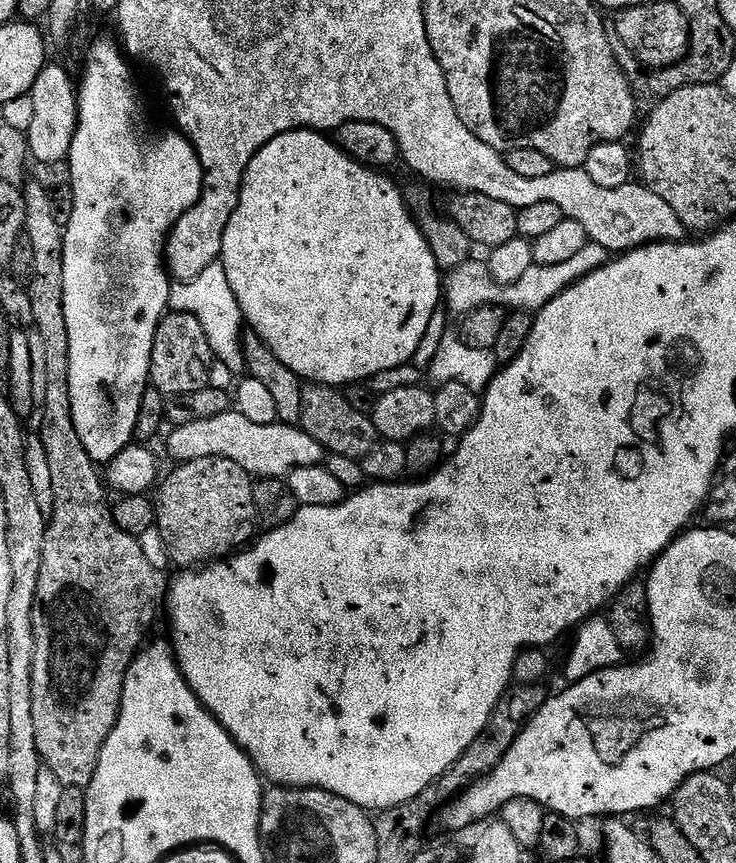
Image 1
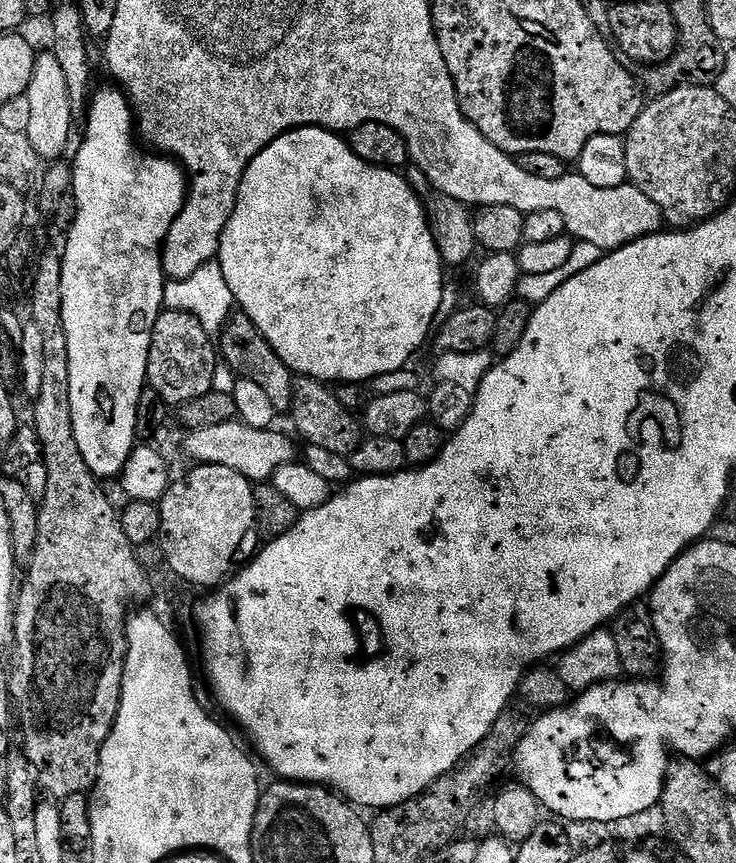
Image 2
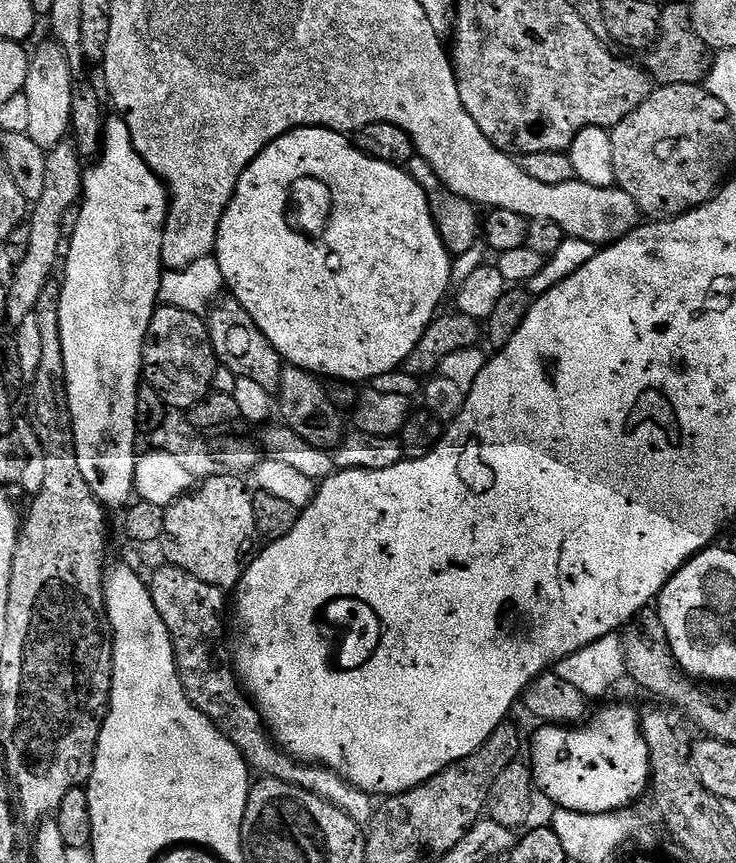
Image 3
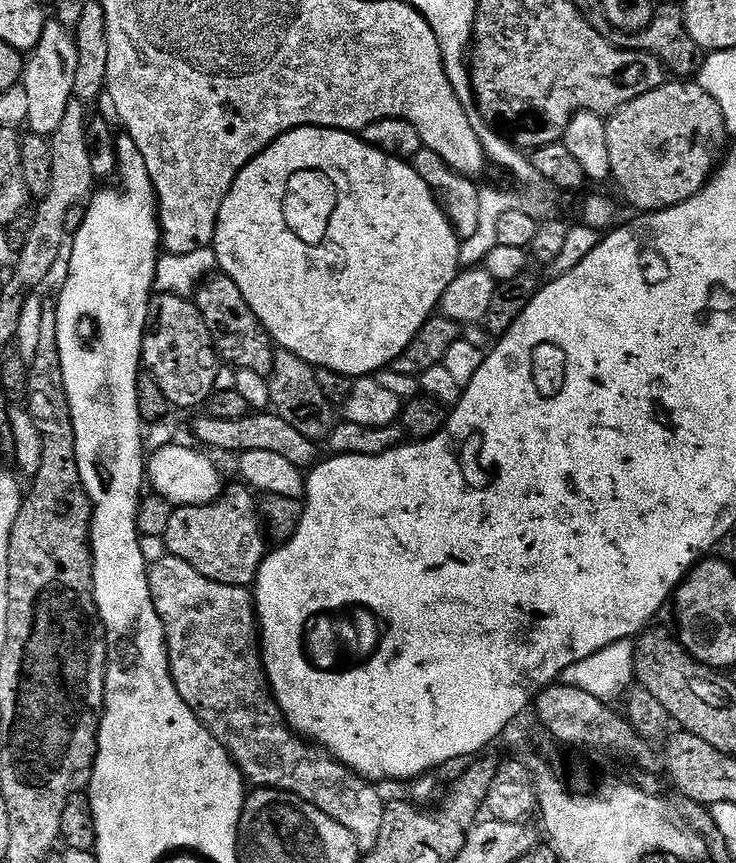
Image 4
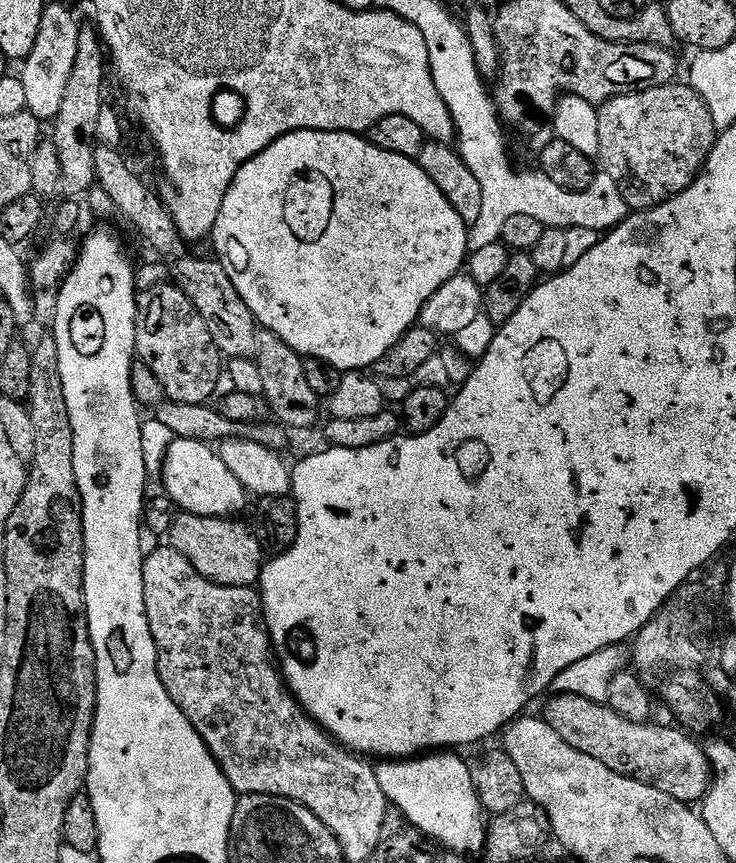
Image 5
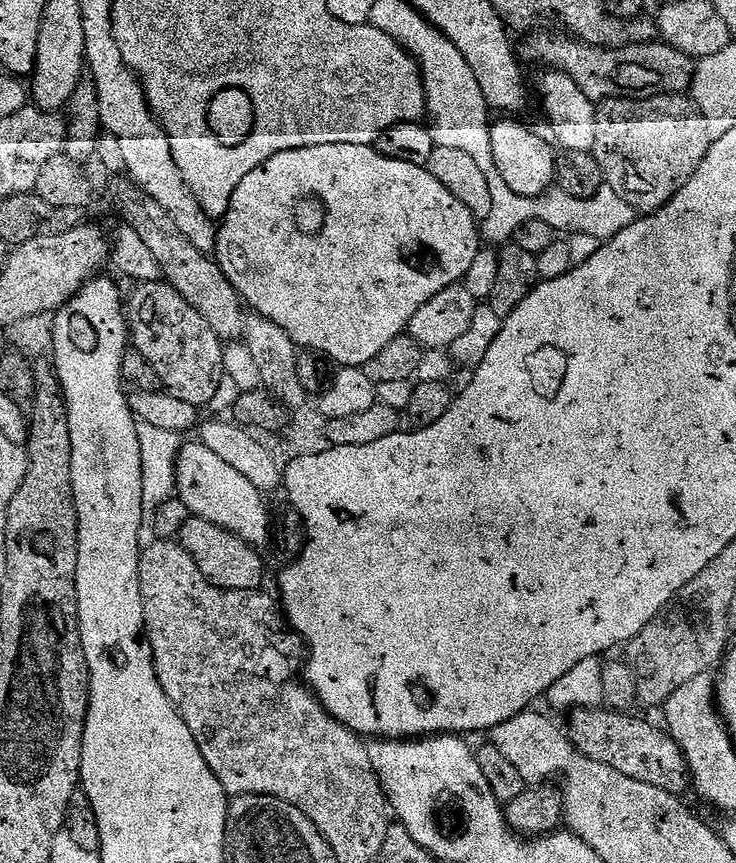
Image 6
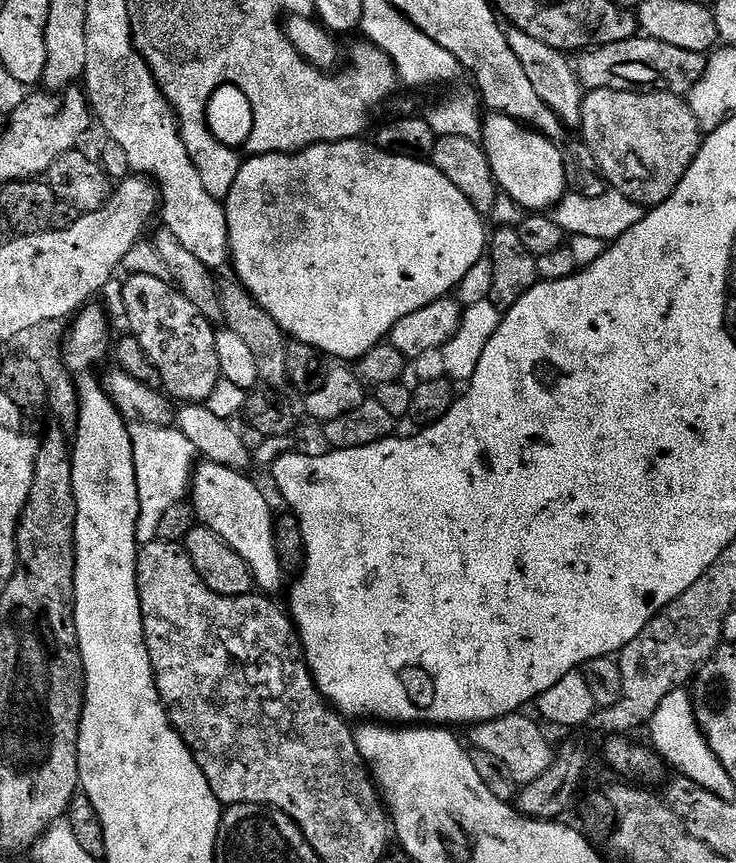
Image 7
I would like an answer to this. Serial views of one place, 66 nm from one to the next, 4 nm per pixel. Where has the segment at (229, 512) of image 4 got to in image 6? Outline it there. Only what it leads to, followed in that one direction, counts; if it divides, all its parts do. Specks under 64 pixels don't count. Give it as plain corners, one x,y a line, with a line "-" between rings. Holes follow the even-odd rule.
189,515
186,526
182,526
178,542
186,554
194,558
194,566
198,566
198,570
202,570
202,574
214,586
226,590
257,590
263,585
260,583
264,580
264,562
256,553
259,551
230,530

